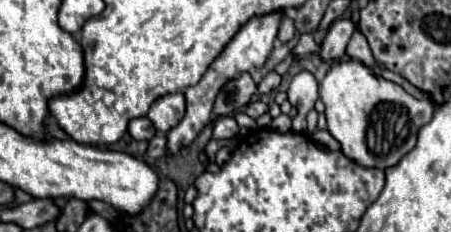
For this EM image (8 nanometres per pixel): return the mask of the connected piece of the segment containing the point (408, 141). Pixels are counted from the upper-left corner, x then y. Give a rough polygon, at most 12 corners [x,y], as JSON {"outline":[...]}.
{"outline":[[356,58],[320,82],[346,158],[394,166],[430,122],[430,100]]}

